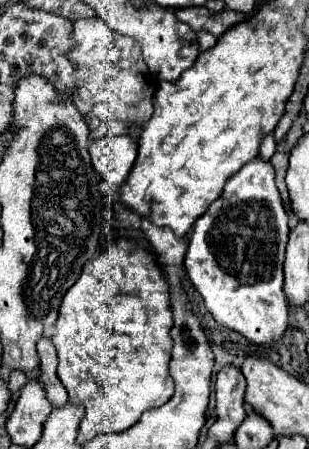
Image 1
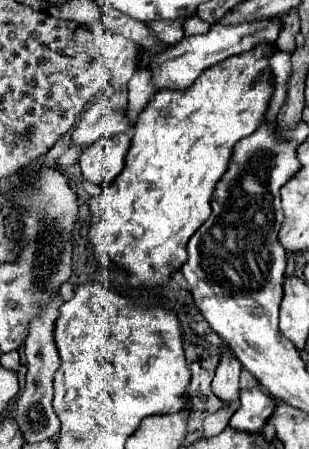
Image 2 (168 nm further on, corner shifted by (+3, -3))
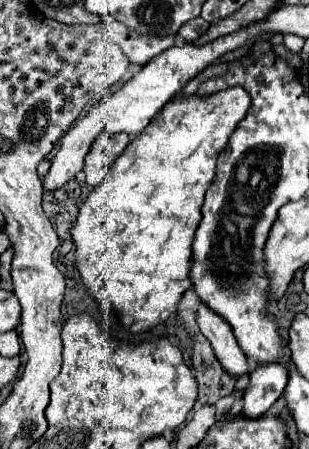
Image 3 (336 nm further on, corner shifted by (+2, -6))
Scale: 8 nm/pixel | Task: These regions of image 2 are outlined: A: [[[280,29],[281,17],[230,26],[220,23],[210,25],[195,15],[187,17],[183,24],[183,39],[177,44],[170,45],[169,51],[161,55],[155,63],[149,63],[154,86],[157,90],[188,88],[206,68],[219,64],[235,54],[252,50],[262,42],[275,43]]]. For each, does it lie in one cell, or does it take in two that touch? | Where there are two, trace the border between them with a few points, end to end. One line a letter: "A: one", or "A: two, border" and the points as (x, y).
A: two, border (211, 25), (207, 32), (184, 36)

